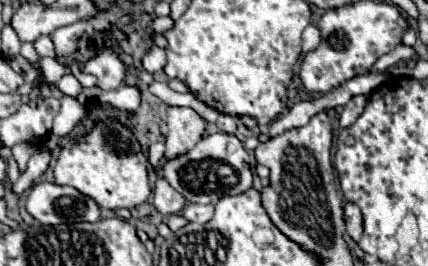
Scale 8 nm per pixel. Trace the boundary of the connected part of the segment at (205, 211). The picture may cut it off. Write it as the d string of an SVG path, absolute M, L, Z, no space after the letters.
M188 203L186 209L182 211L182 215L192 221L192 223L208 223L214 215L214 205L198 205L198 203Z

